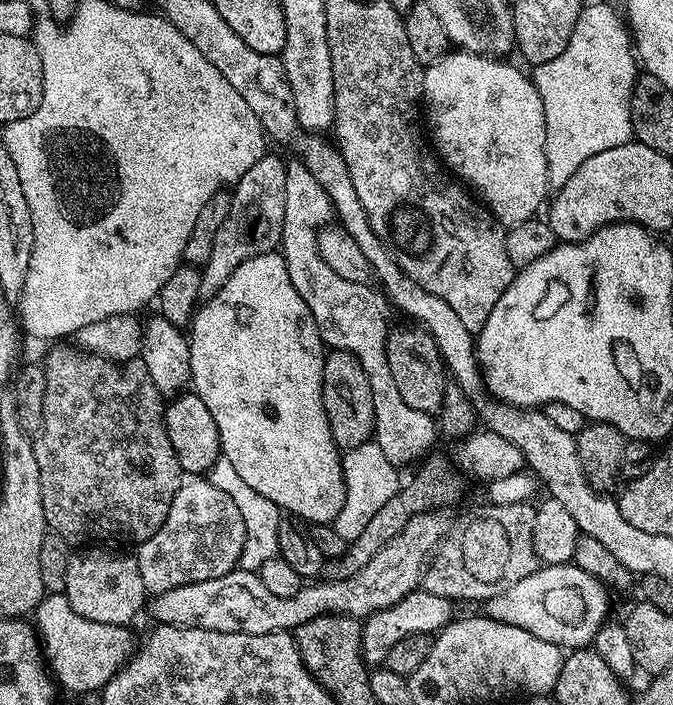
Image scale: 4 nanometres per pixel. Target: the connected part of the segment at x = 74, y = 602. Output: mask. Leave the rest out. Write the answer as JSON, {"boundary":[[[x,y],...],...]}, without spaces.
{"boundary":[[[88,546],[83,550],[73,551],[69,555],[68,565],[66,566],[66,586],[63,595],[68,597],[70,606],[76,613],[90,622],[128,626],[131,625],[131,620],[139,614],[140,607],[142,609],[145,607],[146,593],[135,555],[119,556],[116,552],[119,551],[109,550],[104,546]]]}

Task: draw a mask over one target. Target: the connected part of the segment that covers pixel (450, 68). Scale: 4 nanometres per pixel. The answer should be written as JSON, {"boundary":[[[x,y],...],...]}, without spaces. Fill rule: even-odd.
{"boundary":[[[463,50],[445,52],[440,60],[423,69],[422,108],[426,113],[427,127],[428,124],[432,127],[431,143],[434,148],[436,143],[435,151],[446,168],[448,163],[447,171],[479,197],[483,207],[491,213],[497,224],[510,229],[533,219],[539,213],[536,211],[539,210],[540,203],[541,208],[545,203],[550,189],[544,149],[546,128],[542,100],[538,98],[535,86],[525,73],[523,76],[514,65],[504,63],[508,62]]]}

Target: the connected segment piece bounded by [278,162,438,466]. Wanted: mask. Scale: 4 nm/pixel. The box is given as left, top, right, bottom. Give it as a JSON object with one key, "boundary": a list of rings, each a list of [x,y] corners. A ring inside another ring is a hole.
{"boundary":[[[289,163],[284,174],[286,206],[278,245],[279,255],[283,256],[286,270],[290,274],[290,282],[294,282],[294,290],[298,290],[302,302],[306,302],[325,345],[338,352],[352,353],[362,366],[372,391],[374,440],[382,448],[386,458],[395,466],[402,466],[407,460],[419,461],[425,455],[423,452],[438,437],[437,421],[427,412],[410,410],[410,406],[402,402],[402,394],[398,394],[394,378],[390,378],[390,362],[386,362],[390,325],[384,321],[384,312],[380,309],[375,294],[371,292],[371,287],[340,278],[319,256],[317,235],[321,229],[333,223],[332,199],[317,182],[307,164],[295,163]]]}

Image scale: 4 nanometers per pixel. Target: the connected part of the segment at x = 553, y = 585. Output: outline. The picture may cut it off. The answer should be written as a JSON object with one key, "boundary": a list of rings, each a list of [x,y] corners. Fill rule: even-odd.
{"boundary":[[[545,564],[537,567],[534,574],[526,574],[526,578],[522,578],[522,582],[516,583],[515,586],[510,586],[510,590],[483,601],[482,612],[492,620],[518,626],[534,638],[540,638],[542,642],[557,644],[561,650],[575,650],[589,647],[600,628],[609,619],[608,596],[610,597],[609,589],[605,588],[602,582],[598,582],[598,578],[582,571],[577,564]]]}

